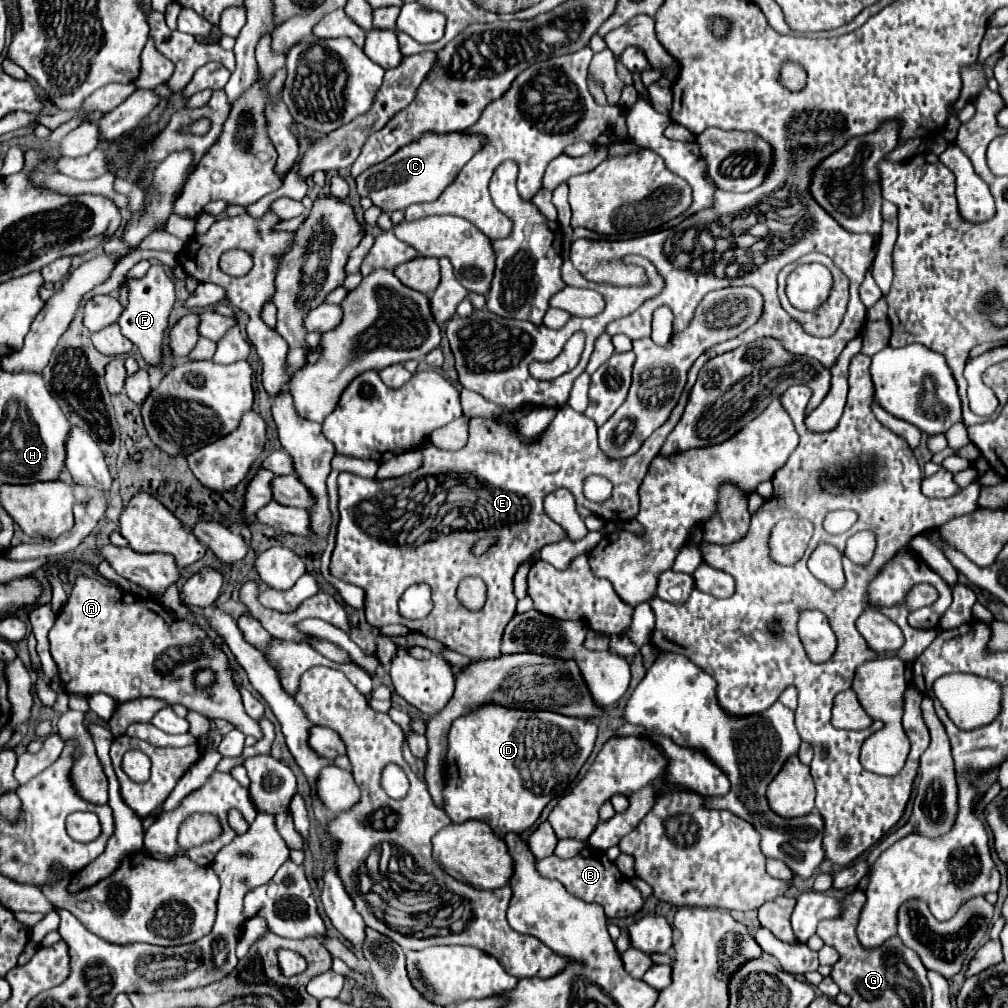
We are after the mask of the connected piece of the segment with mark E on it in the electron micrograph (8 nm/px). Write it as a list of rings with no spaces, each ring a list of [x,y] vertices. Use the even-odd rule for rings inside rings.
[[[681,396],[681,400],[677,402],[677,406],[673,408],[673,414],[669,416],[669,422],[665,422],[665,426],[657,428],[657,430],[641,444],[641,448],[637,450],[637,454],[631,454],[631,456],[621,458],[621,460],[611,460],[611,458],[605,458],[605,454],[601,454],[601,448],[597,446],[597,426],[595,426],[595,422],[593,422],[591,418],[587,418],[585,414],[579,414],[579,412],[571,410],[569,406],[563,406],[563,408],[559,408],[557,418],[555,418],[555,420],[547,426],[547,430],[539,436],[539,440],[535,440],[535,442],[531,442],[531,444],[523,442],[521,436],[517,434],[517,430],[511,428],[511,426],[507,426],[505,422],[487,420],[487,418],[473,418],[473,420],[469,422],[469,442],[467,442],[467,446],[465,446],[463,450],[459,450],[459,452],[445,452],[445,450],[437,450],[431,442],[425,442],[425,446],[421,446],[421,452],[423,452],[423,466],[421,466],[417,472],[413,472],[413,474],[407,474],[407,476],[401,476],[401,478],[391,478],[391,480],[383,480],[383,482],[381,482],[381,480],[377,480],[377,478],[367,480],[367,478],[359,478],[359,476],[355,476],[355,474],[343,472],[343,474],[339,474],[337,479],[339,495],[338,510],[339,514],[341,514],[341,520],[339,520],[337,526],[335,550],[333,550],[333,556],[331,556],[331,568],[329,568],[329,570],[331,570],[331,574],[333,574],[335,578],[345,580],[345,582],[355,584],[355,586],[361,586],[361,588],[365,590],[365,600],[367,600],[365,616],[367,616],[367,622],[369,622],[369,624],[373,624],[373,626],[377,626],[377,628],[381,628],[381,626],[385,626],[385,624],[403,624],[403,626],[407,626],[411,632],[415,630],[415,632],[419,632],[419,634],[423,634],[423,636],[435,638],[435,640],[443,642],[447,648],[455,650],[455,652],[459,652],[459,654],[463,654],[463,656],[469,656],[471,660],[479,660],[479,658],[497,658],[497,656],[501,656],[499,646],[501,646],[503,630],[505,630],[507,622],[515,616],[515,608],[517,608],[517,596],[513,594],[513,576],[515,576],[515,572],[517,572],[517,566],[521,566],[523,562],[527,562],[527,560],[529,560],[533,554],[537,554],[543,546],[565,540],[565,530],[563,530],[557,522],[553,522],[551,518],[547,518],[547,514],[545,514],[545,510],[543,510],[543,498],[545,498],[549,492],[557,490],[557,488],[567,488],[567,490],[575,496],[577,505],[583,506],[585,502],[584,507],[591,510],[594,514],[601,516],[601,518],[621,518],[623,522],[625,522],[625,520],[633,520],[635,514],[639,512],[639,496],[637,496],[637,490],[639,490],[639,486],[641,486],[641,482],[643,482],[643,476],[645,476],[645,472],[647,472],[651,460],[659,454],[659,450],[661,450],[665,438],[669,436],[669,432],[671,432],[671,430],[675,428],[675,424],[679,422],[679,418],[681,418],[681,414],[683,414],[683,408],[685,408],[685,402],[687,402],[687,396]],[[589,474],[601,474],[601,476],[605,476],[607,480],[611,480],[611,484],[613,484],[613,494],[611,494],[609,500],[597,503],[592,502],[583,496],[583,480],[585,480]],[[425,478],[439,478],[439,480],[451,480],[451,478],[455,478],[457,488],[451,488],[453,494],[451,494],[451,492],[411,492],[413,482],[419,482],[419,480],[425,480]],[[483,536],[495,536],[495,538],[497,538],[497,544],[491,546],[485,554],[473,556],[473,554],[471,554],[471,546],[473,546],[479,538],[483,538]],[[463,576],[479,576],[479,578],[483,578],[483,582],[487,584],[487,602],[485,602],[485,606],[481,608],[481,612],[469,612],[467,608],[463,608],[463,606],[457,602],[455,590],[457,590],[457,584],[459,584],[459,580],[461,580]],[[413,584],[429,584],[429,586],[431,586],[433,610],[429,612],[429,616],[425,616],[425,618],[421,618],[421,620],[409,620],[409,618],[401,616],[401,614],[399,614],[399,608],[397,608],[399,598],[401,598],[403,592],[405,592],[409,586],[413,586]]]

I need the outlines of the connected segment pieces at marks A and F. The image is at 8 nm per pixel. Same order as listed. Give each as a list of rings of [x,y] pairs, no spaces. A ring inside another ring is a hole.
[[[77,578],[67,604],[61,608],[57,622],[49,632],[49,644],[67,694],[91,696],[103,692],[117,704],[153,696],[163,698],[169,704],[183,704],[187,710],[195,710],[207,718],[223,718],[245,734],[257,732],[257,724],[243,708],[237,672],[231,668],[225,652],[213,644],[213,640],[199,624],[175,620],[153,598],[141,600],[113,584],[101,584],[93,578]],[[201,666],[213,666],[213,670],[217,670],[217,686],[213,686],[213,690],[197,690],[197,686],[193,686],[193,674],[201,670]]]
[[[153,264],[143,278],[129,278],[127,280],[127,306],[123,308],[123,314],[119,318],[121,332],[139,348],[143,358],[149,364],[161,362],[161,344],[163,344],[163,332],[167,328],[167,316],[175,302],[175,284],[167,276],[161,264]]]

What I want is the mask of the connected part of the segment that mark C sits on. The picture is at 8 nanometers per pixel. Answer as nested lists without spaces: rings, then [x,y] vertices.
[[[461,132],[453,134],[423,134],[421,140],[403,146],[387,158],[385,162],[367,168],[355,178],[359,196],[371,198],[371,202],[385,212],[405,210],[409,204],[433,202],[439,194],[457,178],[459,170],[471,160],[471,156],[481,148],[481,136],[463,136]]]

